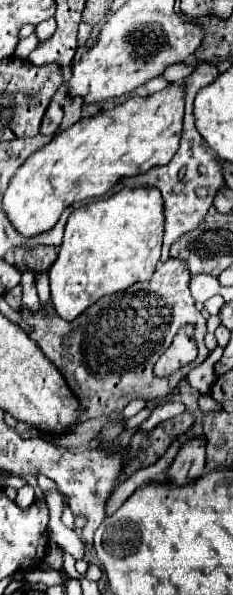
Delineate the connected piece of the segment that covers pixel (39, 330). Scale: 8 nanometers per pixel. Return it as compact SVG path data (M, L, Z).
M169 259L157 267L151 281L135 283L125 291L99 299L73 321L59 319L51 301L47 303L47 315L43 309L35 315L25 315L19 309L21 319L31 327L31 339L43 347L45 357L59 369L69 389L75 393L81 405L79 423L93 417L121 413L133 399L157 401L169 397L177 383L185 379L187 371L183 369L169 379L157 379L153 375L153 365L171 345L181 327L191 325L195 329L195 341L199 347L199 355L189 369L195 369L207 359L209 351L203 343L207 331L205 317L195 309L195 299L187 287L189 277L191 271L187 271L185 263Z

